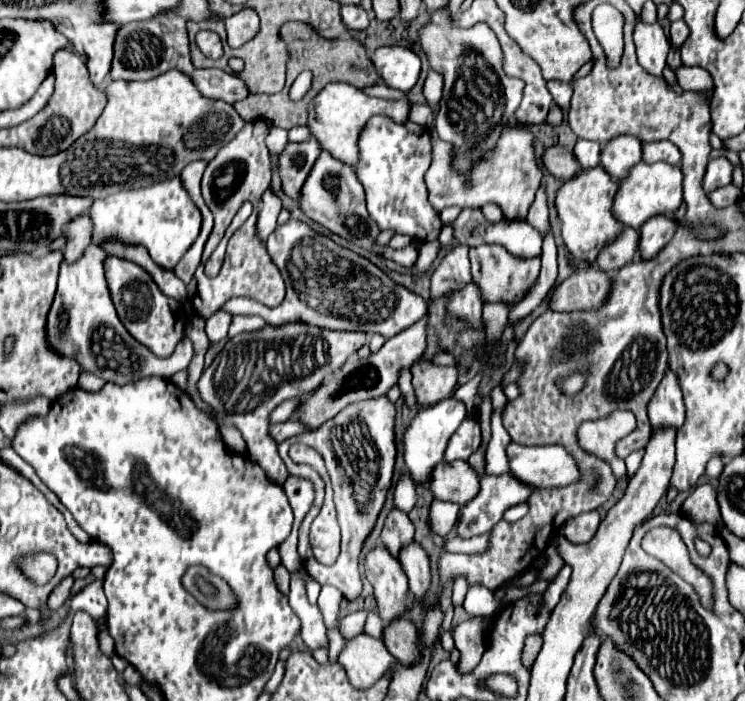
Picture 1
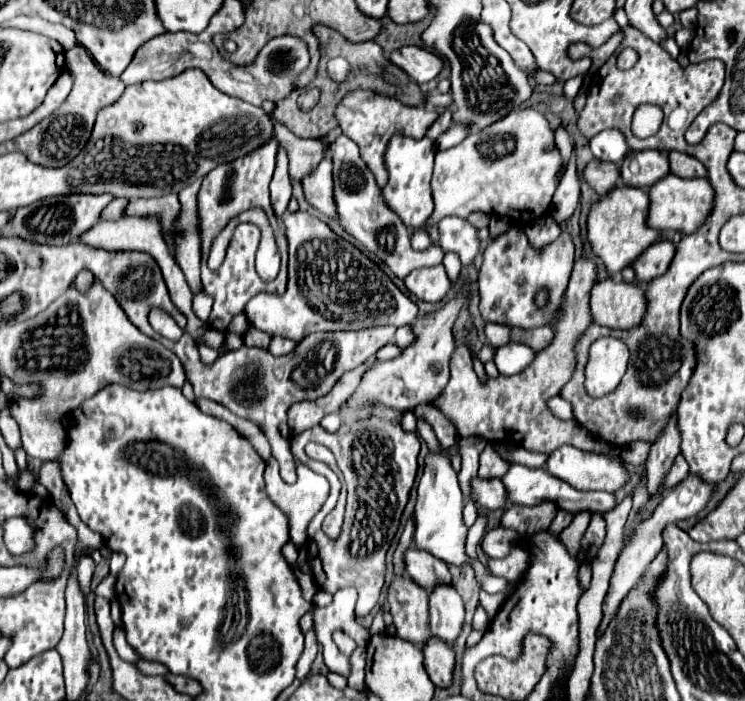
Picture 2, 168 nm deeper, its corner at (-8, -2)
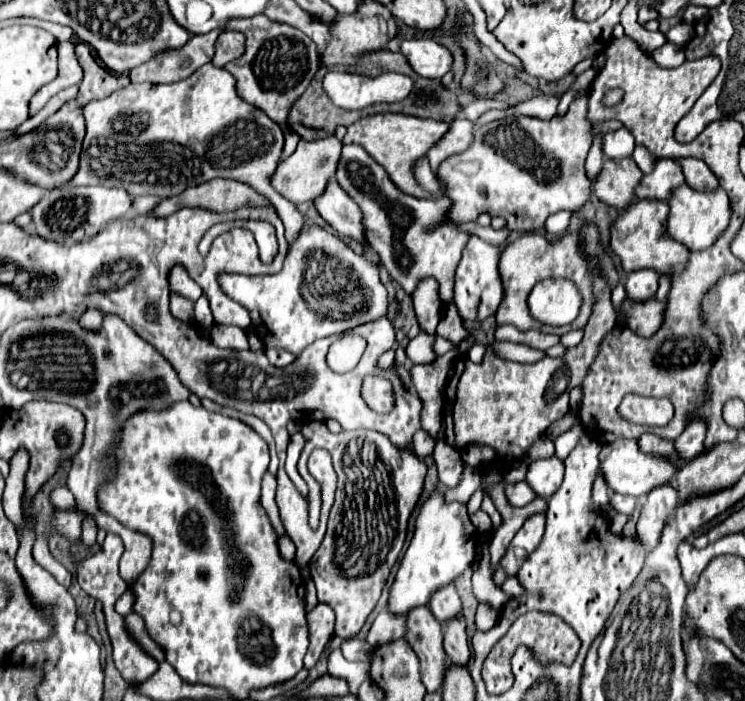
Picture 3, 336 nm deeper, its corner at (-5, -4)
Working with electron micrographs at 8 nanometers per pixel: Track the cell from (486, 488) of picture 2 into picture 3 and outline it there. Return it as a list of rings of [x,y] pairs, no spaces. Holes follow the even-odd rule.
[[[525,481],[521,483],[515,483],[515,485],[505,485],[505,495],[507,495],[507,501],[515,507],[521,507],[521,505],[527,505],[529,501],[535,499],[533,491],[529,491],[529,485]]]

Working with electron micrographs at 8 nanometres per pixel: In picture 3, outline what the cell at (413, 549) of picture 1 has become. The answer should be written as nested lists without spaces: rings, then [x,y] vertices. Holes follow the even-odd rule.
[[[457,615],[455,619],[449,619],[443,633],[443,647],[453,665],[467,665],[469,661],[469,645],[465,635],[465,617]]]

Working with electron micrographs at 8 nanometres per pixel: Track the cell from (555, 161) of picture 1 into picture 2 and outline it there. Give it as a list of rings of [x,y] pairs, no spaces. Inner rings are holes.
[[[592,159],[588,163],[588,167],[584,169],[584,177],[590,183],[590,187],[604,197],[606,193],[610,193],[618,181],[620,181],[620,167],[616,163],[604,163],[604,161],[596,161]]]

